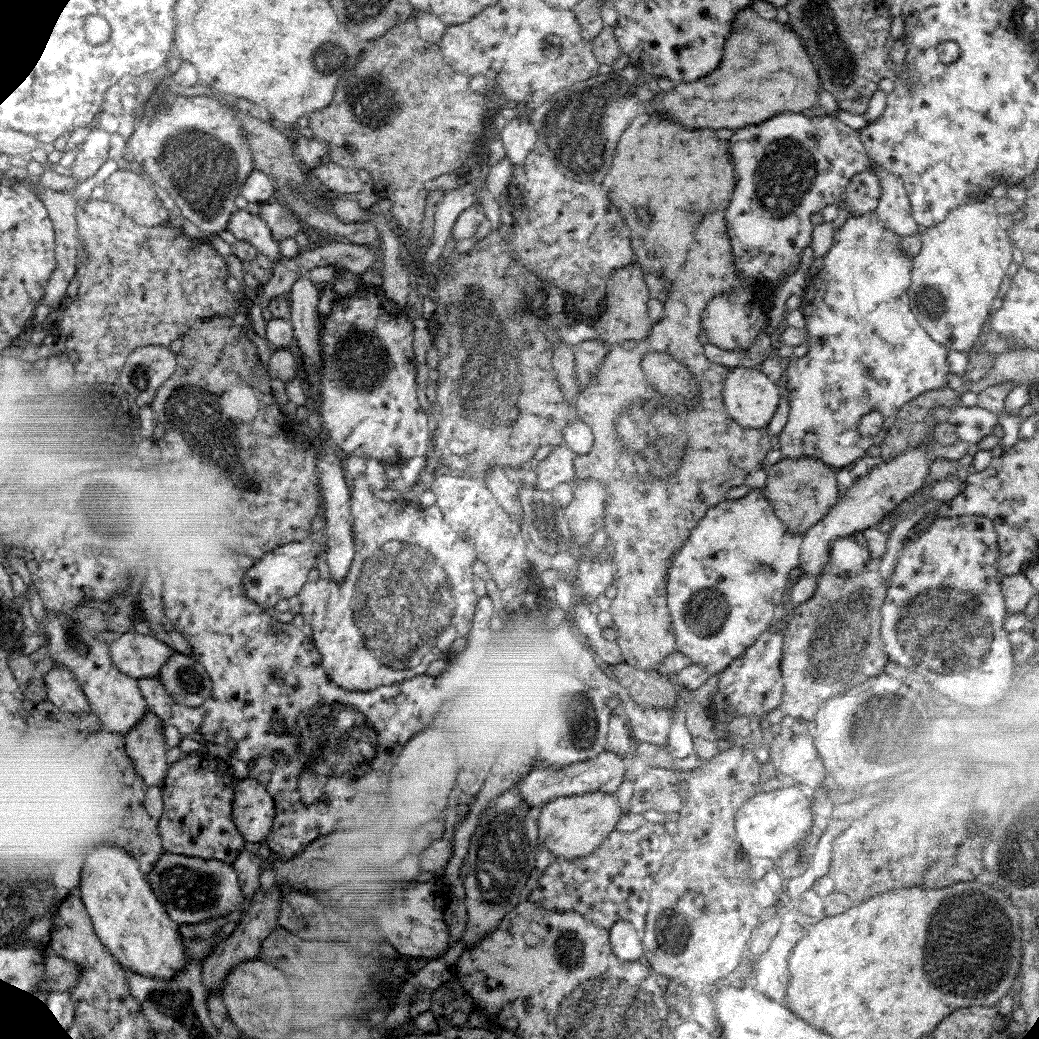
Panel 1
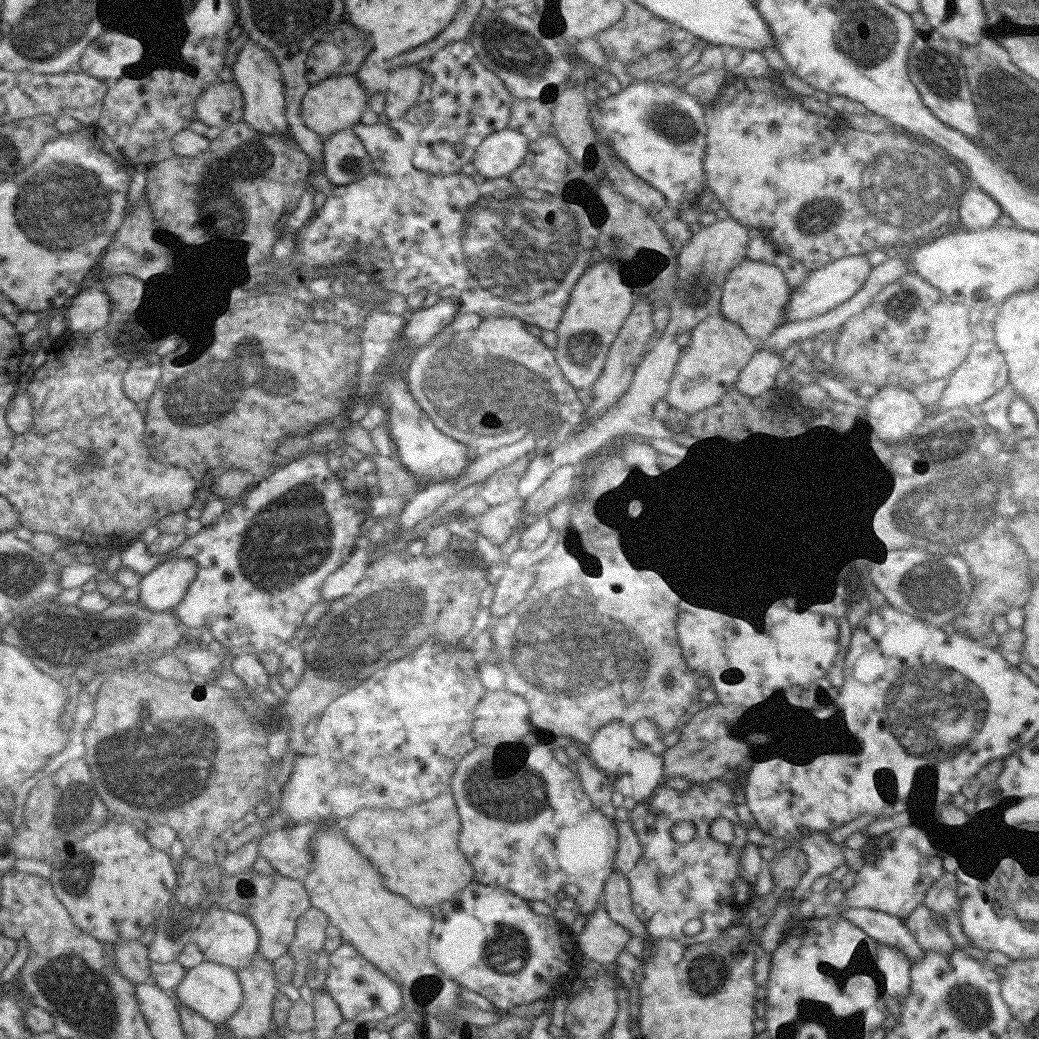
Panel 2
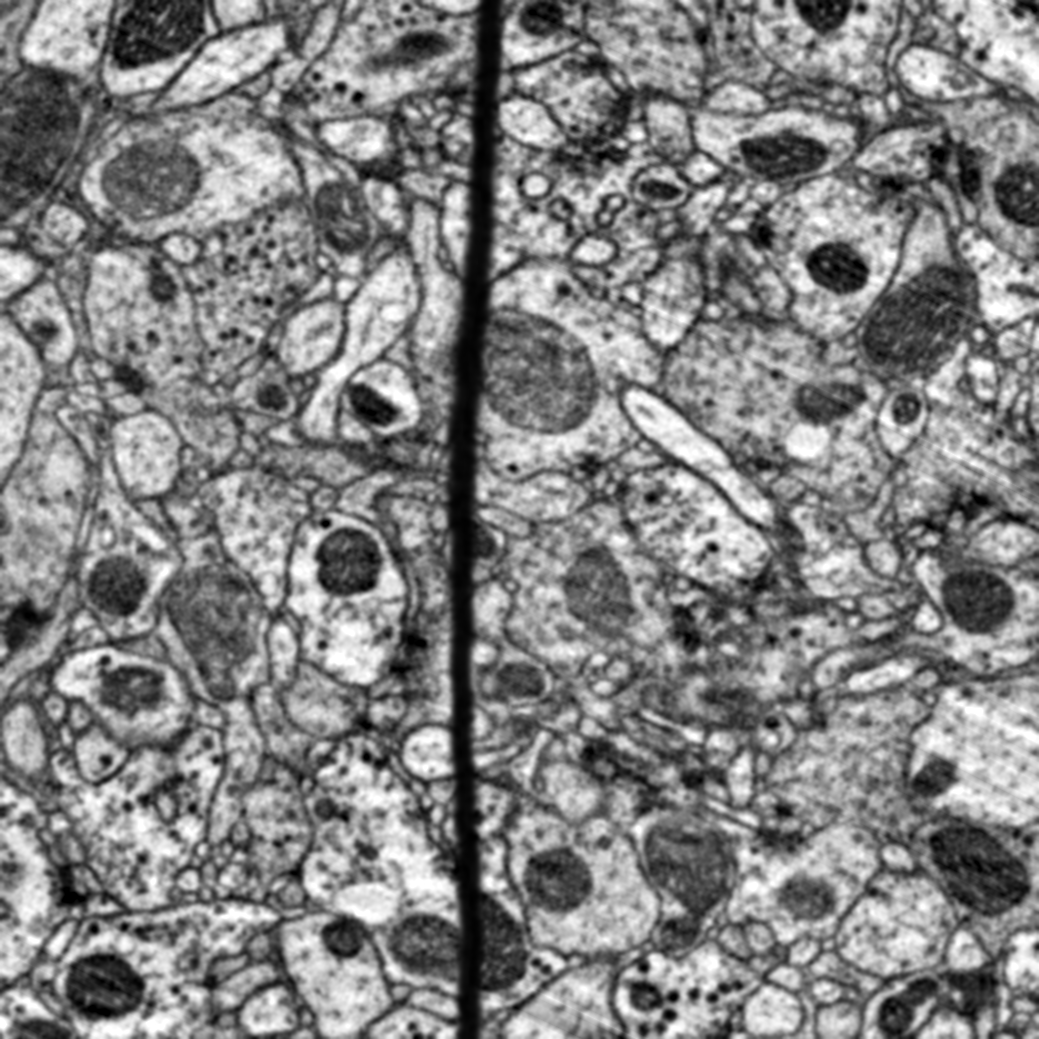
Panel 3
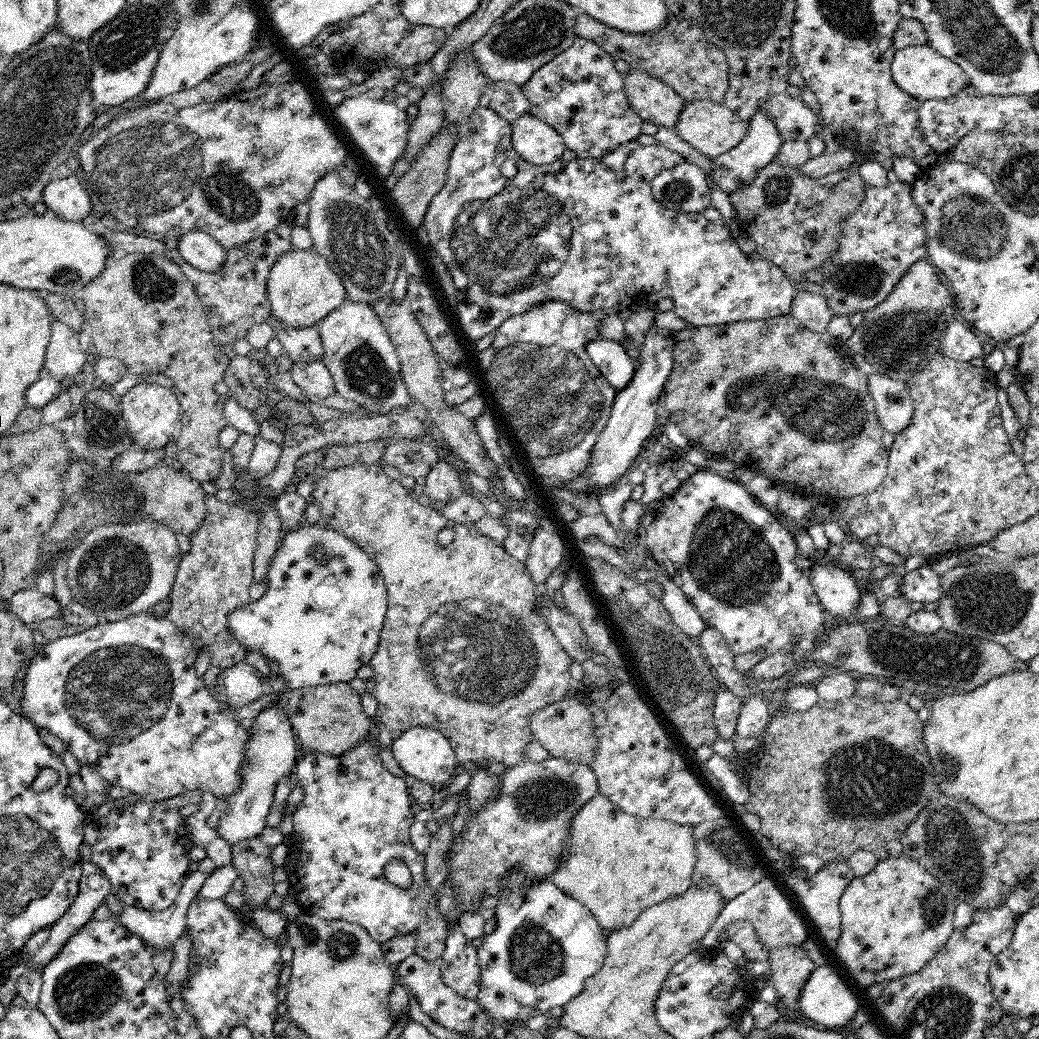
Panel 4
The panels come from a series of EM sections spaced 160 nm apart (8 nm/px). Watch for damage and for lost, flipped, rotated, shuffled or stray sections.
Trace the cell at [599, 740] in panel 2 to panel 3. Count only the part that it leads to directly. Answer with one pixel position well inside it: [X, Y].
[432, 754]

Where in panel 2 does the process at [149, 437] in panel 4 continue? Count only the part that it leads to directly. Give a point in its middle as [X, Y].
[894, 413]

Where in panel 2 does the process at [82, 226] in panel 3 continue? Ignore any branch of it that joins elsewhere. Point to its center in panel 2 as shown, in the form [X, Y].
[977, 211]

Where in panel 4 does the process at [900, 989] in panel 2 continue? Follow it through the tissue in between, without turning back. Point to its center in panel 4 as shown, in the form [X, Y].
[160, 930]

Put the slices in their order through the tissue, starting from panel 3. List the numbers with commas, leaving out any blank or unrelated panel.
3, 1, 4, 2

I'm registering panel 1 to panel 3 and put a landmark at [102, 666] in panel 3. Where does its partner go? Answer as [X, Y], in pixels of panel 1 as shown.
[950, 669]

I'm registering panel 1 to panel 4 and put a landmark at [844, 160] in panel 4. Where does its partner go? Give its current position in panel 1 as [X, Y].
[38, 604]

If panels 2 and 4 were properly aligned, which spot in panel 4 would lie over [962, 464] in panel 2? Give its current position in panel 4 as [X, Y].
[87, 446]

